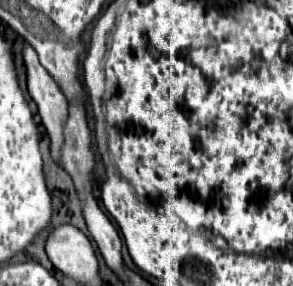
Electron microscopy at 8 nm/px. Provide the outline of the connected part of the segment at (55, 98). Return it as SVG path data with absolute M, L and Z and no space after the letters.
M23 40L23 62L27 68L27 90L39 108L41 122L51 138L51 154L59 162L59 150L63 144L63 122L67 116L67 98L53 80L53 76L39 64L37 52Z

